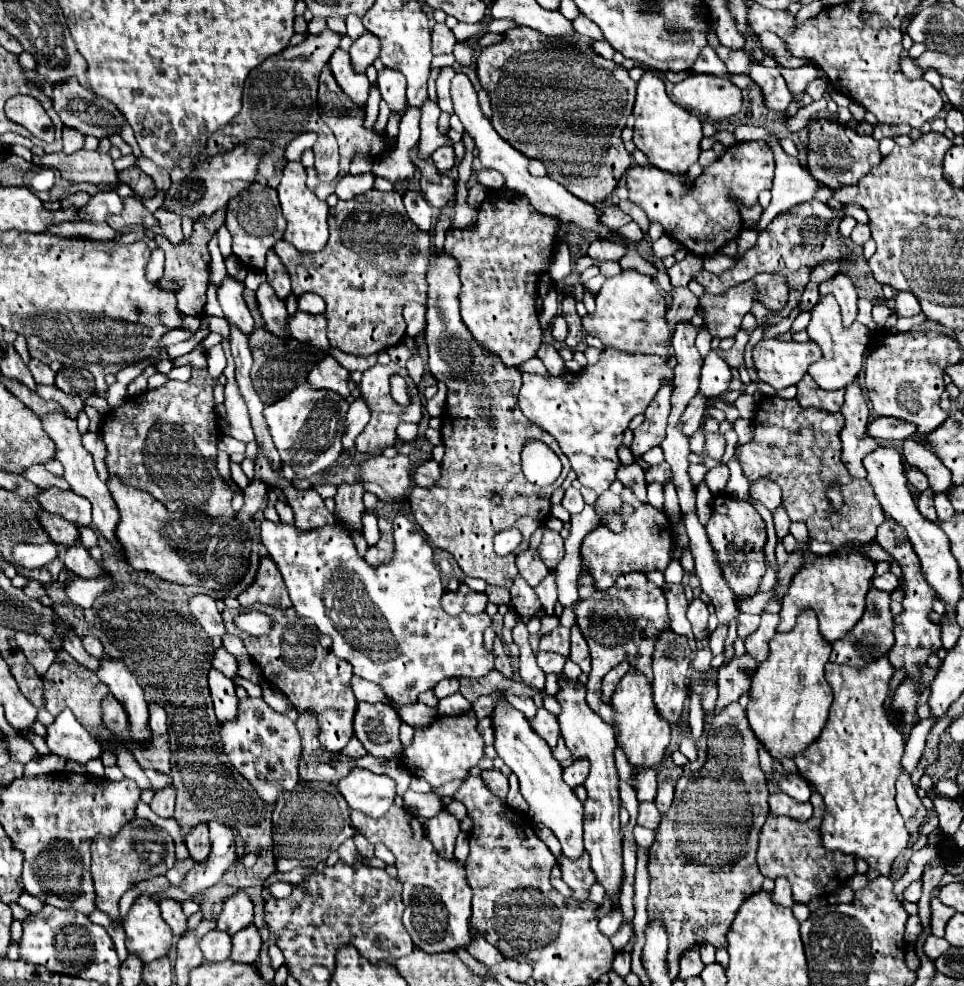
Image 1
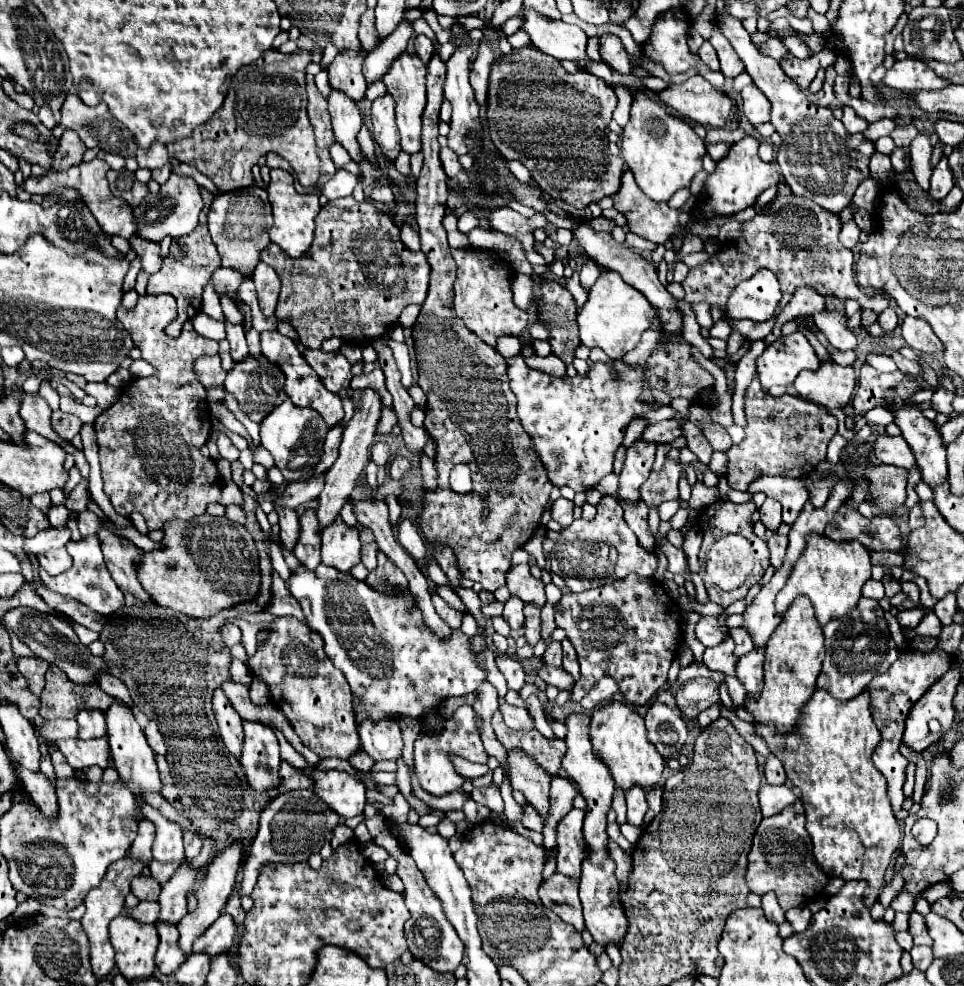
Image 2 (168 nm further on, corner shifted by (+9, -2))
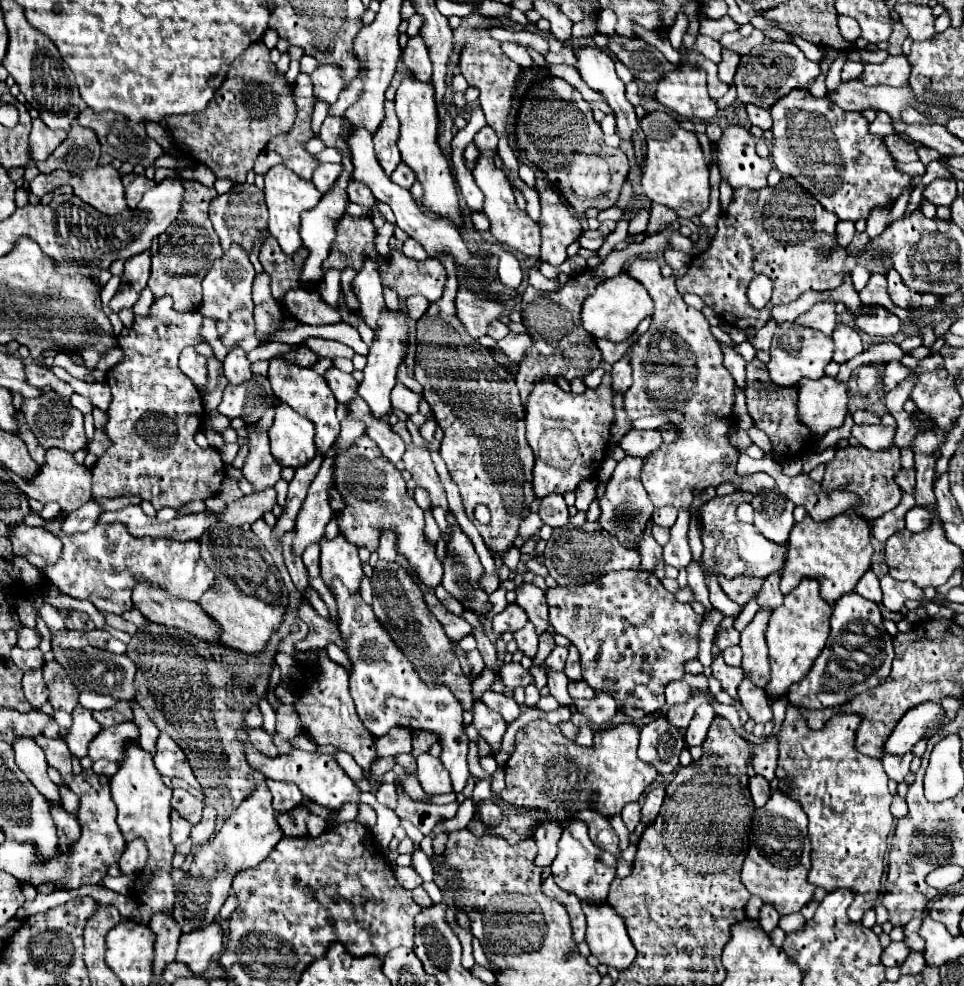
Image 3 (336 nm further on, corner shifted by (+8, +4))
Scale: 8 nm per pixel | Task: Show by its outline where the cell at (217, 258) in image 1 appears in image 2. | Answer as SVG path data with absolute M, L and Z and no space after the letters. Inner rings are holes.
M209 283L207 289L203 291L203 307L201 311L205 315L209 315L215 321L223 321L223 311L221 311L221 303L219 303L219 295L213 291L213 285Z

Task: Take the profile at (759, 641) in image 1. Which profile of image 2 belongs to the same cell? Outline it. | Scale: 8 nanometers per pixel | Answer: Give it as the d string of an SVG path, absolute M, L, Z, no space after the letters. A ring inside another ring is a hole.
M753 649L737 663L737 679L751 699L759 699L763 689L763 649Z

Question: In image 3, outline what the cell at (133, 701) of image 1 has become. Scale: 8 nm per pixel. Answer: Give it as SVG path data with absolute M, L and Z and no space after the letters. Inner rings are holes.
M128 743L126 751L124 751L124 759L120 761L116 775L110 777L110 787L112 787L112 799L118 807L116 821L126 837L126 843L130 843L136 837L142 837L150 851L148 865L144 867L142 875L134 883L134 893L136 893L140 907L132 915L132 921L148 925L148 921L154 913L172 911L174 899L176 899L174 881L170 877L172 855L174 855L174 845L170 843L172 789L162 783L162 777L154 767L154 757L148 755L148 751L144 751L138 743Z

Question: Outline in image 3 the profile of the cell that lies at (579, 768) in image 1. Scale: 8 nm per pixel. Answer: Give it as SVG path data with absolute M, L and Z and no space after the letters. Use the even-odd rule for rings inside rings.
M542 823L538 831L534 833L534 841L538 845L538 855L536 855L536 865L548 867L556 853L558 853L558 841L562 835L562 827L556 827L556 823Z

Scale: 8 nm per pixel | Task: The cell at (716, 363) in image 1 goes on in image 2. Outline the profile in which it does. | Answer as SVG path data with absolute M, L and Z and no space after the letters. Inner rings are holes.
M683 397L675 398L671 401L670 406L677 412L674 419L679 423L682 423L689 417L689 408L691 404Z

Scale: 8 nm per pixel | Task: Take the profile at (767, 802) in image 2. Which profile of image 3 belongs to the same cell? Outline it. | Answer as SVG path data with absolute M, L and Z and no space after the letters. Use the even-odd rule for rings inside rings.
M760 775L750 777L750 793L752 793L754 805L756 805L756 807L764 807L764 803L768 801L768 795L772 793L772 789L770 789L770 781L760 779Z

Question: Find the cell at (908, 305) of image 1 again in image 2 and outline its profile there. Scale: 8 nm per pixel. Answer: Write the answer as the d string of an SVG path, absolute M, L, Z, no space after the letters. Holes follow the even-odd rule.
M887 307L887 309L885 309L881 315L879 315L877 323L881 325L881 329L883 329L885 333L891 333L891 331L895 331L895 329L897 329L897 325L899 325L899 319L897 319L897 313L895 313L895 309Z

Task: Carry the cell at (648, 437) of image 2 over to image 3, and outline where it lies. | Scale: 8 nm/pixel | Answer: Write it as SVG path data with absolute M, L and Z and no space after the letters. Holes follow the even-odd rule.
M632 429L626 433L626 437L620 439L620 447L626 451L626 455L634 457L648 457L656 447L662 443L662 433L658 429L650 431L638 431Z

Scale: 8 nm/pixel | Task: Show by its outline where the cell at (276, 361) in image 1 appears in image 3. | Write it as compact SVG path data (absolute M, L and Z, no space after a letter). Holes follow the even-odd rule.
M252 377L240 385L228 383L218 411L230 419L240 417L246 423L258 421L270 407L274 407L274 391L264 377Z

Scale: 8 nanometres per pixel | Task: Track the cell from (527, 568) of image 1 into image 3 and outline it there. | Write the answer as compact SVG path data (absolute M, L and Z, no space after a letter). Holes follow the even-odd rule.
M522 583L516 587L516 603L526 611L538 635L542 635L550 625L548 623L548 603L544 599L544 591L532 583Z

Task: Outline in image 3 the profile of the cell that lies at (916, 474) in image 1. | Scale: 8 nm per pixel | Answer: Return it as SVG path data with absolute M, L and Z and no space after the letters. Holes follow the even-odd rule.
M846 447L836 451L836 459L826 463L826 473L822 479L824 491L832 489L846 489L846 491L856 491L862 497L862 505L858 507L860 515L868 521L878 519L880 515L892 511L902 497L902 491L898 483L894 481L894 475L902 469L900 465L900 449L890 447L886 451L872 453L866 447Z

